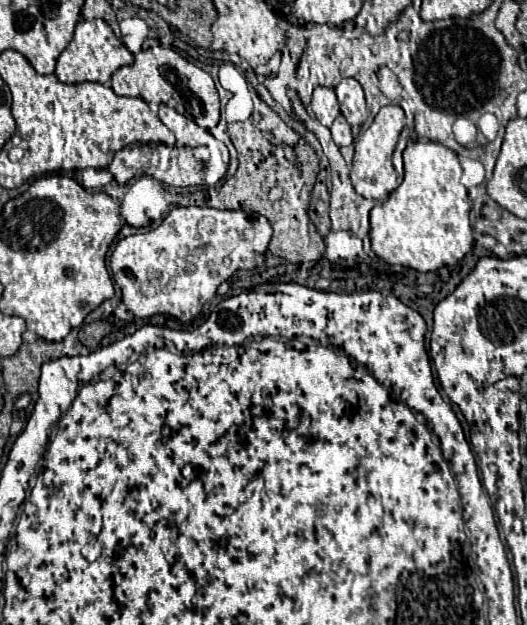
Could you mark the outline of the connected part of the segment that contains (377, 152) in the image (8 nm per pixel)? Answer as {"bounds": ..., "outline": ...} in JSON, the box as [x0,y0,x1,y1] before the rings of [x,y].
{"bounds":[351,105,405,201],"outline":[[[387,105],[381,107],[377,113],[373,125],[361,135],[361,139],[355,143],[355,159],[351,165],[351,181],[359,195],[365,199],[385,201],[393,189],[401,185],[404,178],[404,166],[402,155],[395,157],[399,135],[405,127],[405,113],[399,105]]]}

